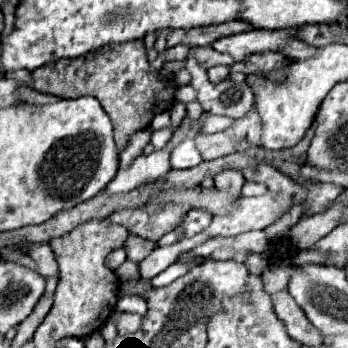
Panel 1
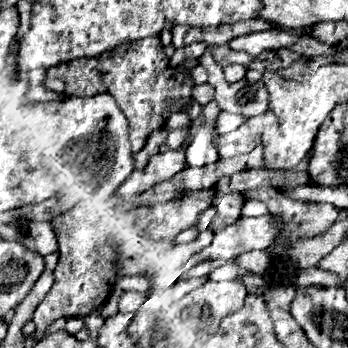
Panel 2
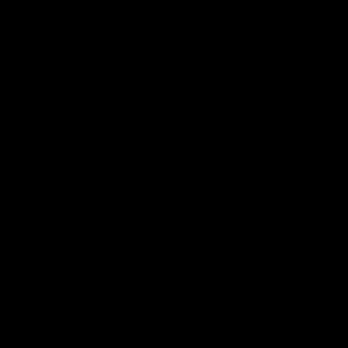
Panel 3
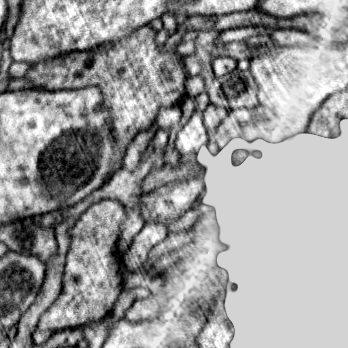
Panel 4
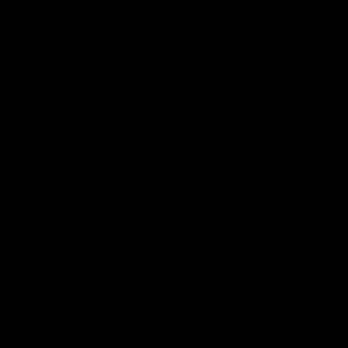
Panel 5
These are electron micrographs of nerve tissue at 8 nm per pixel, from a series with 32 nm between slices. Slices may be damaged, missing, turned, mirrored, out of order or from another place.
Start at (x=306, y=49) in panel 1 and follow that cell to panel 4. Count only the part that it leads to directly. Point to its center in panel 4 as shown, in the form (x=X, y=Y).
(x=287, y=37)

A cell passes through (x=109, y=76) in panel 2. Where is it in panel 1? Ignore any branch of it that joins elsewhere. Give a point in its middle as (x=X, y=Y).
(x=118, y=76)

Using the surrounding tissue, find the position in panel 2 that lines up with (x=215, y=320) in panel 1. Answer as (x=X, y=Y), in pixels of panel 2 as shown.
(x=212, y=343)

